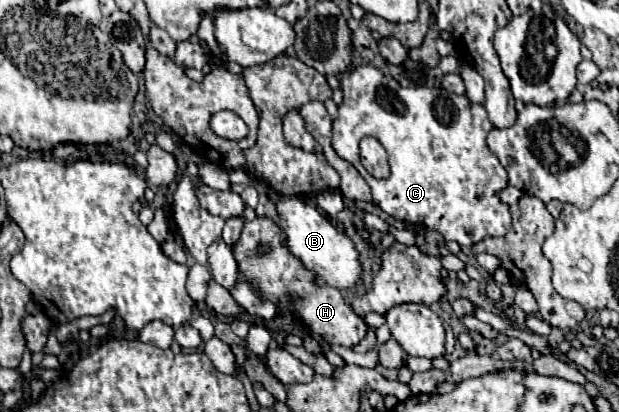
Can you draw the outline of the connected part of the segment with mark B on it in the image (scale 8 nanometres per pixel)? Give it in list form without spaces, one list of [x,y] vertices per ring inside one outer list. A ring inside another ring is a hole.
[[[279,196],[275,206],[279,212],[281,230],[287,234],[289,252],[295,258],[299,258],[305,264],[305,268],[317,274],[319,284],[329,284],[335,288],[351,288],[361,280],[363,270],[357,260],[357,250],[353,248],[353,242],[345,234],[337,232],[325,214],[305,204],[297,196]]]

